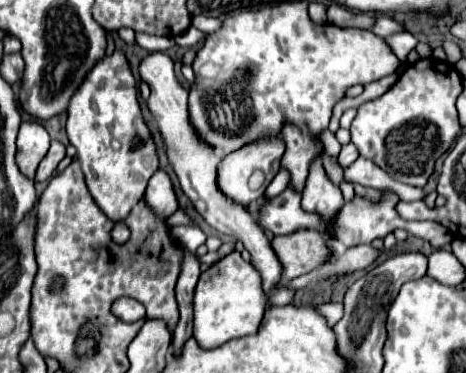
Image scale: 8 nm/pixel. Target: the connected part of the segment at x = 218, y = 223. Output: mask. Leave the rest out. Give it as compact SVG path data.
M149 54L141 60L139 74L151 88L151 96L149 96L147 104L149 104L149 110L153 112L153 118L155 118L155 122L161 130L161 136L167 144L169 162L171 162L179 182L181 182L183 192L191 198L193 206L205 218L205 222L209 226L213 226L221 234L235 236L239 242L245 244L245 248L251 252L251 264L261 272L263 288L267 290L267 294L271 294L277 280L281 280L281 264L279 264L269 240L265 238L261 226L253 220L253 216L249 216L249 212L241 204L227 198L219 190L217 170L219 170L221 156L215 152L215 148L211 144L201 140L195 126L191 124L187 90L177 82L177 78L173 74L173 60L167 54Z

